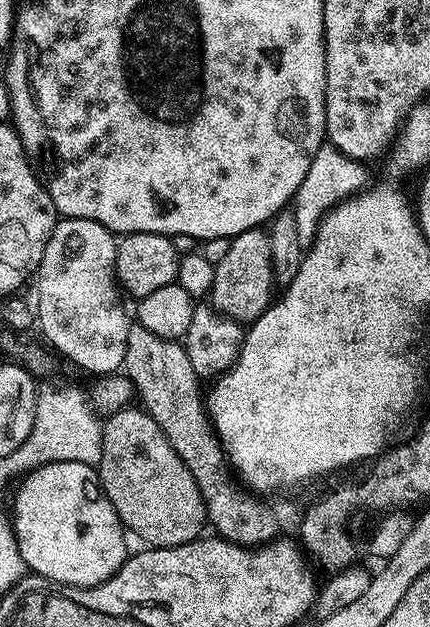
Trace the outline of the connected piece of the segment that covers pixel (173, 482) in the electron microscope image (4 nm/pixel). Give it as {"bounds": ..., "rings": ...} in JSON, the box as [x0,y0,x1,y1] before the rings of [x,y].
{"bounds":[98,405,206,548],"rings":[[[129,405],[118,413],[107,416],[102,426],[102,457],[98,464],[100,488],[104,490],[110,505],[114,505],[125,528],[131,534],[133,531],[144,542],[141,544],[149,548],[177,547],[201,538],[206,531],[206,512],[200,490],[190,469],[186,469],[182,457],[174,453],[174,445],[166,441],[166,433],[158,429],[158,421],[154,421],[154,417],[150,417],[139,406]]]}

